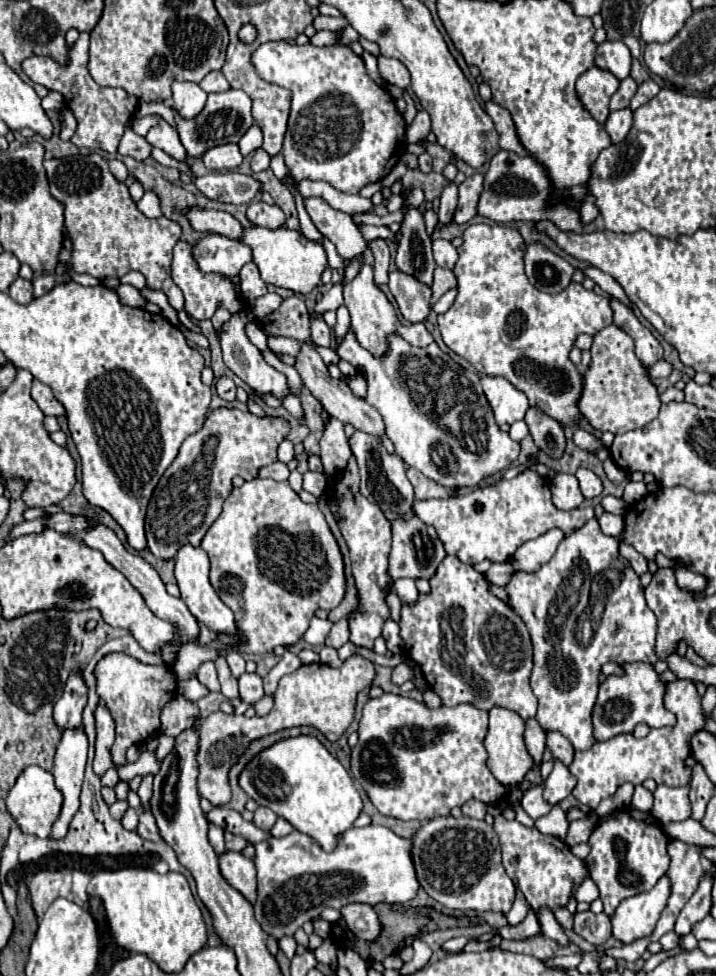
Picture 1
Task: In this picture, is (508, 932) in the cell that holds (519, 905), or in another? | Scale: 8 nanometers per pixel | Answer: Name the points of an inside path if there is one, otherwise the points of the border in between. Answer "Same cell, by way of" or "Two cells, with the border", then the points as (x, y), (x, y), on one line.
Two cells, with the border (508, 924), (512, 926), (518, 925), (519, 923), (521, 923), (521, 921), (523, 921), (523, 919), (525, 919), (525, 917), (527, 917), (530, 910)

